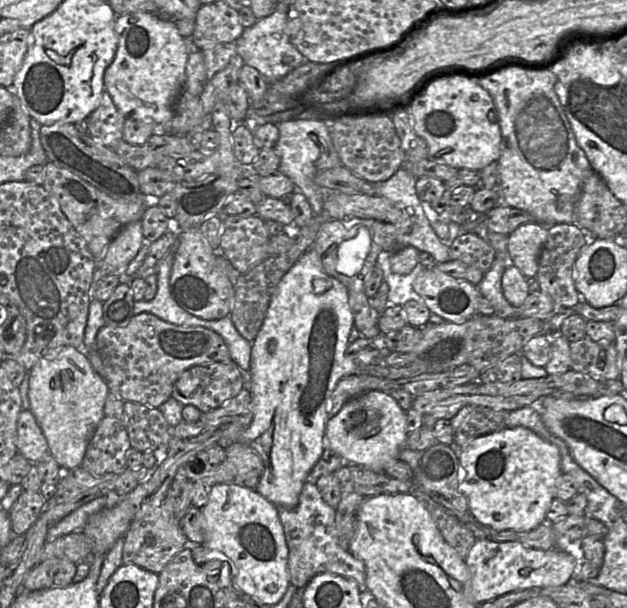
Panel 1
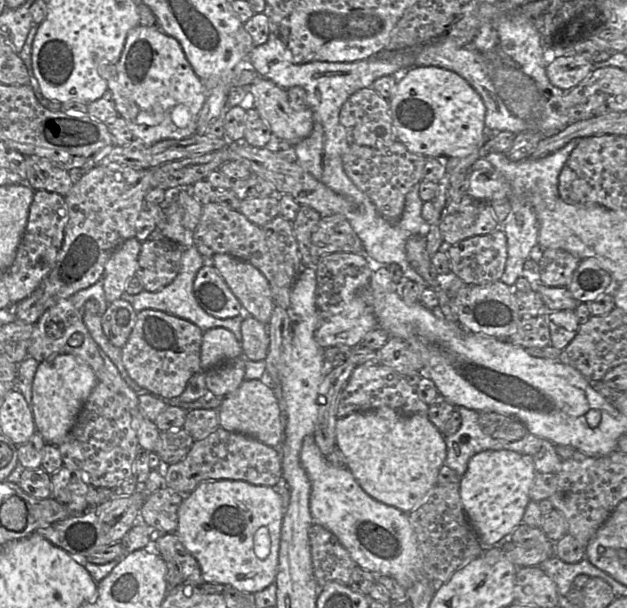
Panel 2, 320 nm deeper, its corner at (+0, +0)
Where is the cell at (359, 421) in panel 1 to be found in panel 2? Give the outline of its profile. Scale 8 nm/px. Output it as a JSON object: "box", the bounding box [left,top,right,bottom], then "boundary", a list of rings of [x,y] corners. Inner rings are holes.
{"box":[336,407,447,512],"boundary":[[[389,407],[351,413],[336,421],[336,445],[347,461],[347,468],[361,488],[373,499],[401,510],[411,512],[436,486],[440,468],[444,465],[447,449],[445,437],[427,415],[405,415]]]}

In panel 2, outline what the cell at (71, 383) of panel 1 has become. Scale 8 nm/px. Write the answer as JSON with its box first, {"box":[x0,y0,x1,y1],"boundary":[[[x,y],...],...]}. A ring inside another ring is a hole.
{"box":[32,354,97,446],"boundary":[[[59,354],[39,363],[32,386],[32,412],[36,431],[46,443],[59,446],[65,440],[97,383],[91,367],[72,354]]]}

